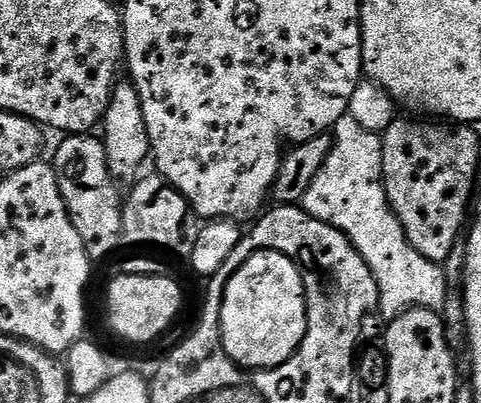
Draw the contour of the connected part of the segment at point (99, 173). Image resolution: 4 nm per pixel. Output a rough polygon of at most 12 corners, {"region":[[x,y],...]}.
{"region":[[95,134],[68,135],[53,167],[92,261],[120,247],[123,204]]}

